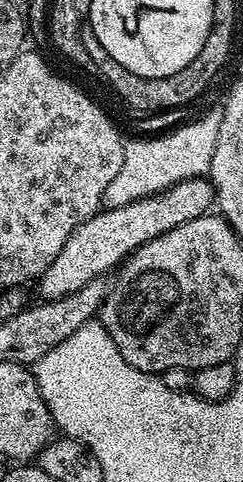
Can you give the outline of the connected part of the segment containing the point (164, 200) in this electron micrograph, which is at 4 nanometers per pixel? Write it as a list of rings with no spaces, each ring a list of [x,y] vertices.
[[[206,177],[184,179],[151,197],[124,203],[124,207],[103,208],[88,218],[60,247],[60,255],[37,278],[38,297],[44,301],[64,299],[97,277],[105,278],[106,272],[117,270],[122,262],[135,253],[144,243],[180,227],[197,217],[205,217],[215,208],[214,185]]]

